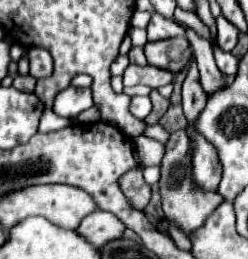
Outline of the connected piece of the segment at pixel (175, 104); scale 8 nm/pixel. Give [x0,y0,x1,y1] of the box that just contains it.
[160,71,186,133]

